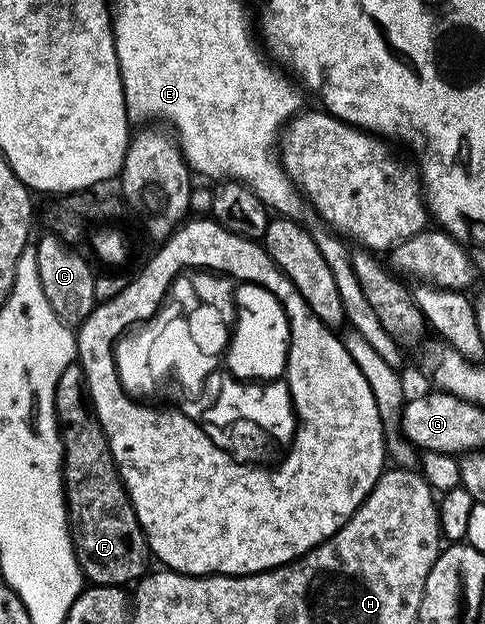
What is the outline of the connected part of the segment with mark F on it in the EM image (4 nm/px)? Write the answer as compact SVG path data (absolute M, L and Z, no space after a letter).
M77 363L65 367L57 383L55 415L63 438L63 488L75 558L90 584L130 586L148 572L147 536L111 457L105 431L85 400L83 369Z

